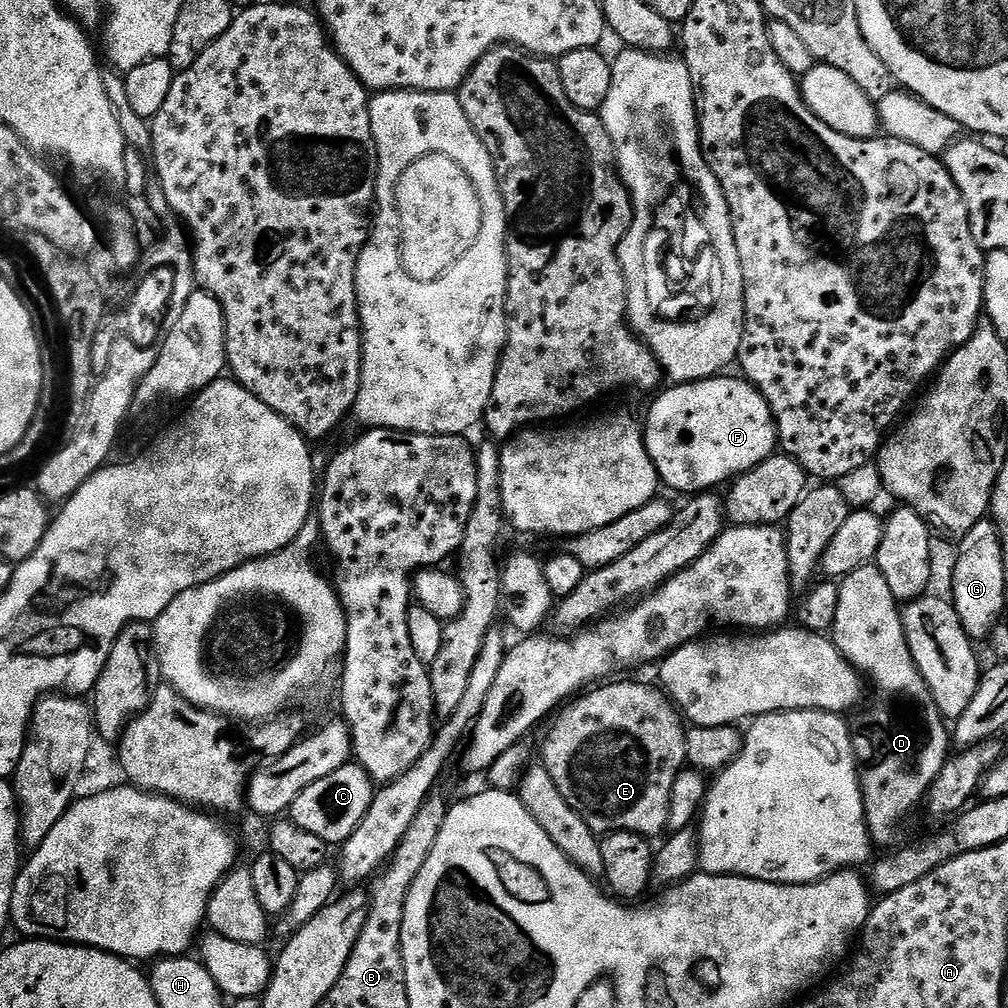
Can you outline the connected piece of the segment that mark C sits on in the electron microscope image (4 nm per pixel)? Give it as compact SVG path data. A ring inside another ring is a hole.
M349 762L342 765L334 774L326 774L318 782L306 786L298 798L294 798L290 809L290 818L302 830L310 830L310 834L318 834L330 846L343 845L344 841L354 834L358 822L370 810L370 802L374 795L374 782L361 764Z

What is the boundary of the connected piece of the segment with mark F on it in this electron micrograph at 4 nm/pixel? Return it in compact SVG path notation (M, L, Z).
M732 374L696 380L692 384L676 384L668 386L672 387L668 389L665 387L655 397L657 400L648 412L648 421L643 421L644 445L654 462L656 475L676 492L704 494L716 490L719 484L727 485L733 478L749 472L777 451L776 422L772 419L768 403L753 384L743 378L735 380L728 375Z

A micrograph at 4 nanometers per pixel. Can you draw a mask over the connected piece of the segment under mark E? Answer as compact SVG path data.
M612 683L577 695L551 721L552 729L544 740L542 765L553 778L559 794L592 832L637 832L639 836L655 838L668 828L670 790L674 790L674 778L686 767L686 724L676 705L659 687Z

